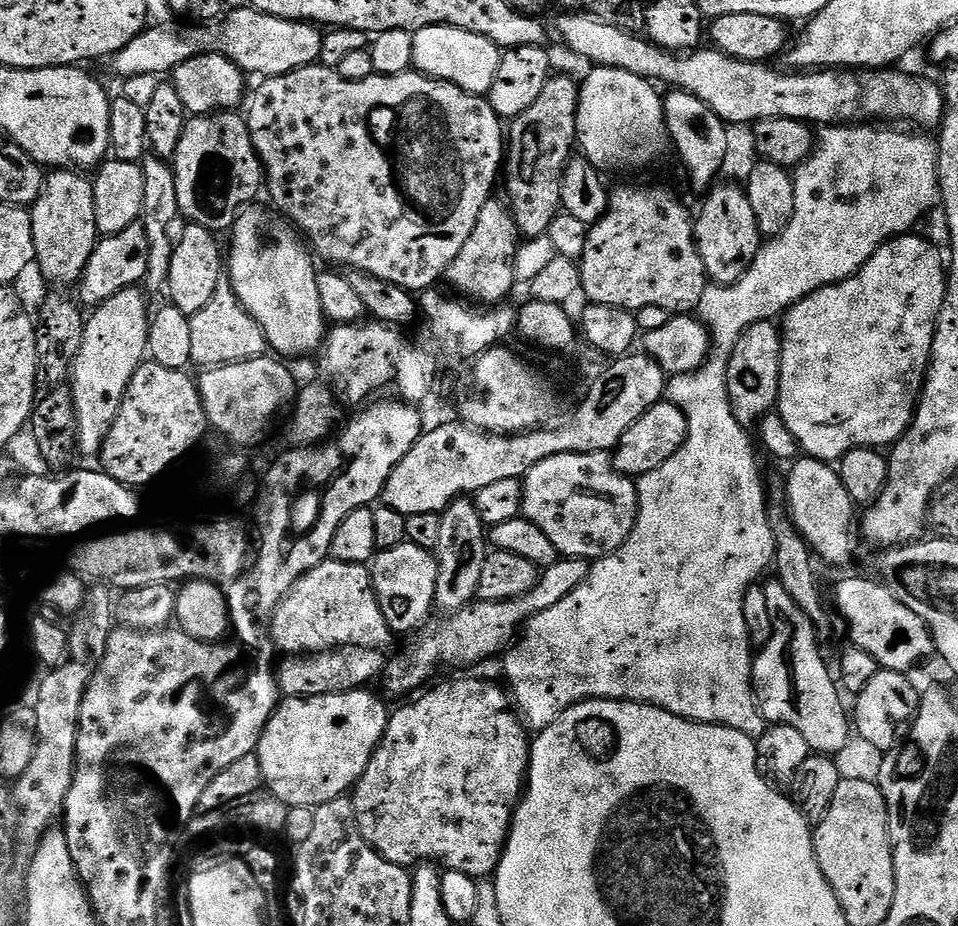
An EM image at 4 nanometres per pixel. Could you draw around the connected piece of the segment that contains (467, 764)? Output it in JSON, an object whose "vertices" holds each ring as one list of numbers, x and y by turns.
{"vertices":[[488,680,438,684,428,690,433,692,425,691,416,698,421,700,413,699,408,702,413,704,389,715,382,742,354,789,360,828,370,846,377,848,391,864,408,866,411,860,439,862,453,872,488,878,504,857,514,813,526,787,530,732,503,687,500,689]]}

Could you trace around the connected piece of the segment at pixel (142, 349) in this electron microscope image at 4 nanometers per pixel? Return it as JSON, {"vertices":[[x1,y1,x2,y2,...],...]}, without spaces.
{"vertices":[[139,287,124,288,105,304,95,305,93,312,96,313,89,315,84,325,82,346,72,361,70,387,72,405,76,407,78,448,88,456,95,457,99,453,130,378,145,359,150,308,144,305,143,295,145,293]]}

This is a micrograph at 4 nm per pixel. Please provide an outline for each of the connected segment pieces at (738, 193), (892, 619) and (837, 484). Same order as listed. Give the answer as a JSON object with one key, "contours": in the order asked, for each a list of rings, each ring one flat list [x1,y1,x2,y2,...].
{"contours":[[[717,183,703,200,700,216,698,212,694,220,698,254,702,254,702,262,711,283,736,284,744,277,746,270,750,270,762,243,758,218,754,218,750,198,741,185,739,188,736,184]],[[848,576,838,581,836,604,848,623,851,643,866,650,870,658,880,663,883,671,908,674,915,664,933,655,932,635,926,622,922,622,922,618,918,618,910,606,902,606,902,602,898,602,898,598,894,598,894,594,890,594,890,590,879,579,863,580,860,576]],[[811,458,797,459,789,468,792,469,786,475,786,487,793,524,821,561,824,559,828,564,846,563,859,550,862,536,858,531,857,505,852,503,850,494,846,494,839,471,831,463]]]}

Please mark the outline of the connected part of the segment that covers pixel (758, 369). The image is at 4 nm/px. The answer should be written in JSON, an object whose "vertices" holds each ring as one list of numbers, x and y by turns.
{"vertices":[[771,320,754,322,754,326,747,328,742,338,738,338,734,354,730,354,728,363,728,397,740,424,755,425,777,407,780,399,783,345,781,329]]}

